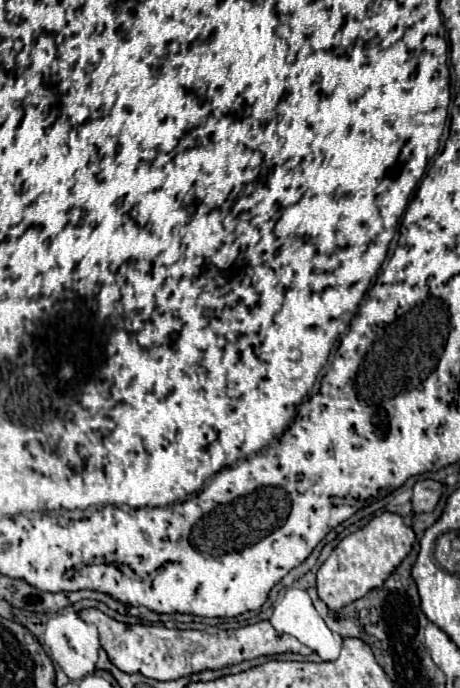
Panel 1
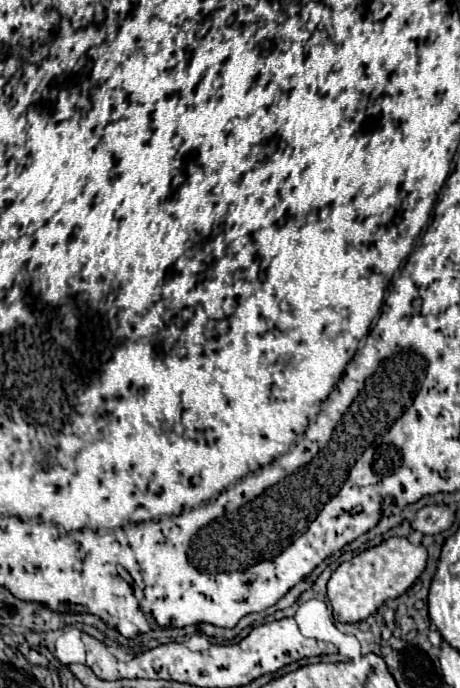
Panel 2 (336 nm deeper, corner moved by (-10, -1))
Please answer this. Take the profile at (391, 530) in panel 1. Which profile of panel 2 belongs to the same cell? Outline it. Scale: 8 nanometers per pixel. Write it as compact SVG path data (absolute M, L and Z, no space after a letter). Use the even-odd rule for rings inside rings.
M392 537L372 547L350 561L344 561L328 581L328 601L334 619L340 623L358 623L376 613L386 601L406 593L406 589L420 577L426 567L428 553L422 545L412 545L404 537Z

